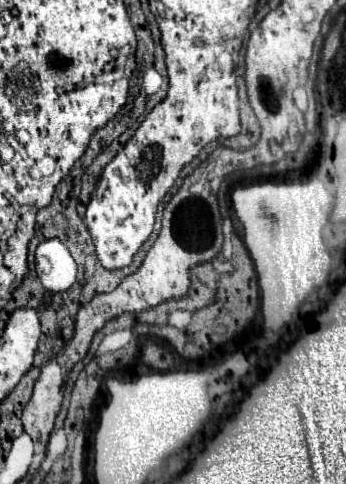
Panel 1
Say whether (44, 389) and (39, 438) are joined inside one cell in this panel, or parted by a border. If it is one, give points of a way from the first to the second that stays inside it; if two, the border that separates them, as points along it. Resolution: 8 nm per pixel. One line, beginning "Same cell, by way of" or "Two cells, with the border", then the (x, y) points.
Same cell, by way of (42, 438)

